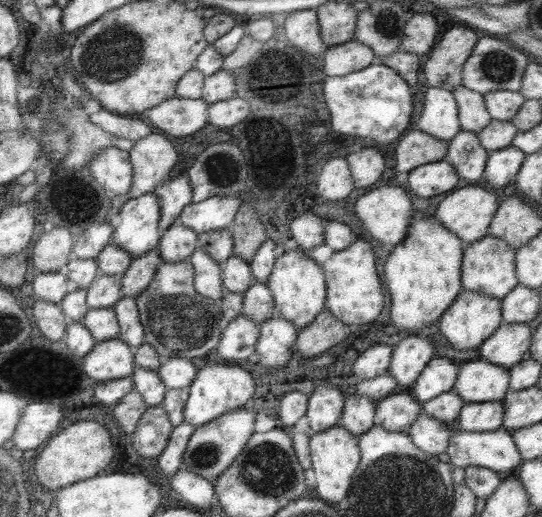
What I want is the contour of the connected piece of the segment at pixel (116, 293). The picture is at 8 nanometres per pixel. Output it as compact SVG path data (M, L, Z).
M104 273L94 278L87 288L89 309L113 308L123 295L121 277Z

